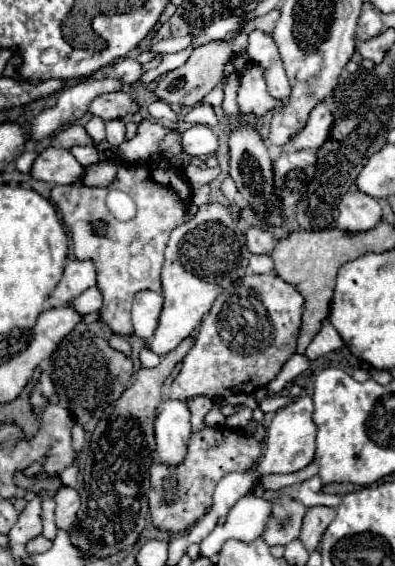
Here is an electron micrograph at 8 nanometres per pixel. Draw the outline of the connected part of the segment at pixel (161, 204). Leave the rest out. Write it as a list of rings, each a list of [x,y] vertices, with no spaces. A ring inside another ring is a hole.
[[[122,164],[118,168],[116,180],[108,188],[88,188],[84,184],[54,186],[52,200],[60,208],[66,226],[72,230],[74,254],[80,260],[92,258],[98,268],[98,282],[104,302],[102,318],[114,334],[124,338],[132,336],[130,308],[132,300],[142,290],[162,290],[160,270],[164,262],[164,248],[174,228],[186,222],[186,200],[190,198],[190,186],[184,182],[182,170],[160,170],[148,164]],[[110,190],[122,190],[138,206],[132,220],[120,222],[106,208],[106,196]]]

